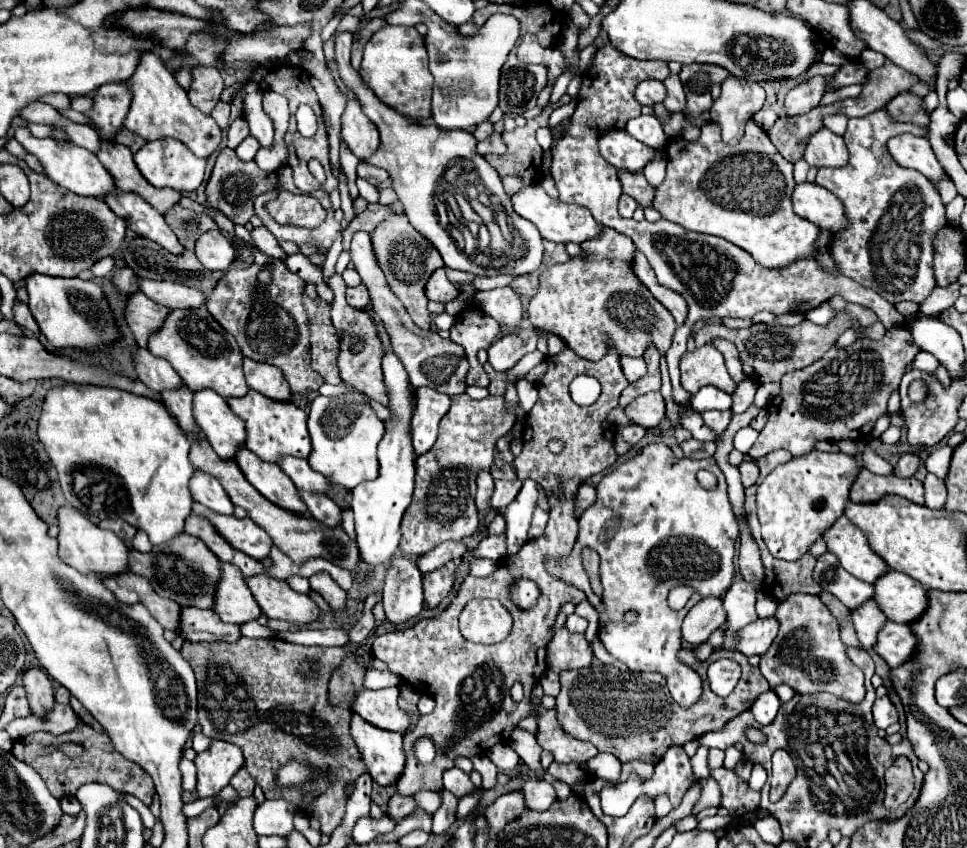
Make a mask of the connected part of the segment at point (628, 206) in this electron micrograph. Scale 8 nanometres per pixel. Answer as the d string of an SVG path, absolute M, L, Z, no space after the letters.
M620 196L620 214L624 216L624 218L632 218L632 214L634 214L634 210L638 208L638 202L634 200L634 198L630 198L630 196Z

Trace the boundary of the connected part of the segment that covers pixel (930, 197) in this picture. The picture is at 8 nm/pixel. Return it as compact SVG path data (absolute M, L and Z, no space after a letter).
M884 108L864 118L852 118L848 122L848 130L844 136L846 146L850 150L848 164L842 168L820 168L816 174L816 182L840 198L848 218L848 226L840 230L840 234L834 234L832 238L832 252L840 272L856 280L864 288L876 290L890 304L896 304L902 300L922 304L936 288L934 268L932 268L934 238L936 238L936 232L940 232L946 226L948 220L946 220L944 204L940 202L940 196L936 194L936 188L932 186L932 182L928 182L928 178L916 170L902 168L888 154L888 146L886 146L888 140L902 132L920 134L920 128L916 124L896 122L890 116L890 112Z

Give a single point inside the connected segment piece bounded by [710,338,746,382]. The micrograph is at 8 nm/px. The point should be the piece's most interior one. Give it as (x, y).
(727, 348)

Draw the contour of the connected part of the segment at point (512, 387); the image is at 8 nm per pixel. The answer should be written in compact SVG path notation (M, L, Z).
M534 350L530 354L526 354L513 368L504 372L506 374L506 394L504 396L506 396L506 408L508 410L516 410L518 414L522 414L520 412L520 406L518 406L518 400L516 400L518 398L516 396L516 384L518 384L520 378L524 378L542 360L544 360L544 354L540 350Z

